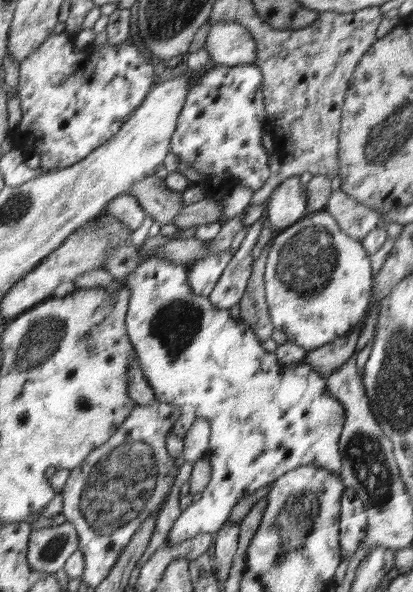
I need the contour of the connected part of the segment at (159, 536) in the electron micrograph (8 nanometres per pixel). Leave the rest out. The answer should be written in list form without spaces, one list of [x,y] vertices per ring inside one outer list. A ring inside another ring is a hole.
[[[185,461],[180,467],[184,468],[184,472],[178,472],[176,475],[175,481],[171,486],[170,494],[158,513],[156,526],[150,542],[148,542],[148,548],[146,548],[144,554],[142,554],[142,558],[138,560],[138,564],[136,564],[137,568],[141,569],[157,548],[165,544],[172,525],[182,512],[178,504],[180,500],[180,486],[182,486],[184,482],[188,482],[192,473],[193,464]]]

